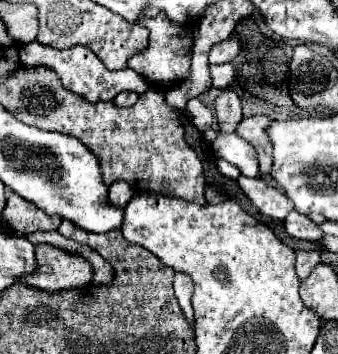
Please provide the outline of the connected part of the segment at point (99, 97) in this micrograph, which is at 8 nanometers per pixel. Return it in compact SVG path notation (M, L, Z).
M29 42L25 46L21 46L19 50L19 56L21 60L27 64L27 66L33 66L33 64L45 64L47 68L55 70L63 82L63 86L75 94L79 94L83 100L87 102L105 102L105 100L113 100L119 92L123 90L133 90L137 94L145 92L149 88L147 80L143 76L139 76L135 70L107 70L101 60L87 48L83 46L75 46L75 48L67 48L67 50L53 50L51 46L43 46L39 42Z

